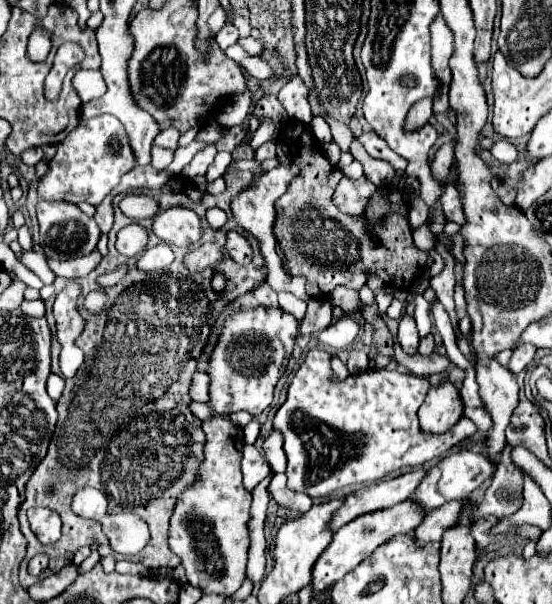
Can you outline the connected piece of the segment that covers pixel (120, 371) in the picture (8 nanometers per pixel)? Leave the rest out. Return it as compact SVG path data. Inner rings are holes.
M121 195L113 199L115 223L109 231L109 253L97 269L77 279L83 289L81 295L95 291L95 277L111 271L119 263L127 263L129 273L121 283L109 289L103 311L99 315L91 313L83 335L75 339L75 345L85 351L85 365L73 379L65 379L65 391L57 401L59 419L47 457L29 479L25 493L27 499L19 509L23 533L27 533L27 509L51 507L61 515L63 535L57 543L47 547L41 543L29 543L27 557L19 569L19 579L25 587L39 581L39 577L57 573L63 565L69 565L75 551L93 541L101 543L101 557L113 555L115 559L123 559L111 549L107 537L99 537L103 531L101 523L77 517L71 511L73 493L85 485L97 487L107 495L109 513L137 513L149 525L151 541L141 553L129 559L147 569L175 569L181 565L181 559L175 553L169 553L169 519L177 497L195 483L205 459L203 423L201 419L191 417L189 409L189 403L193 403L189 397L191 379L215 327L217 313L235 299L255 291L267 277L267 265L259 253L253 253L249 265L237 265L229 255L225 255L219 265L207 267L199 273L191 273L183 265L183 259L175 259L169 269L159 273L139 271L137 259L127 259L115 249L115 233L131 223L131 219L117 207L119 199ZM213 271L221 271L229 279L223 293L211 289ZM47 483L55 483L53 495L45 493ZM31 545L33 557L39 553L49 557L49 569L39 577L29 575L25 567L33 559Z

